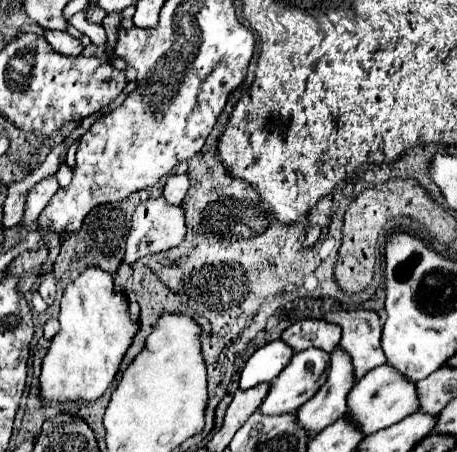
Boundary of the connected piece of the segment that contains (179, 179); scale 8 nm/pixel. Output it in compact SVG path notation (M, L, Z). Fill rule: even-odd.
M175 174L175 176L169 176L169 180L165 184L165 190L163 190L163 196L169 204L181 204L187 190L189 190L187 174Z

